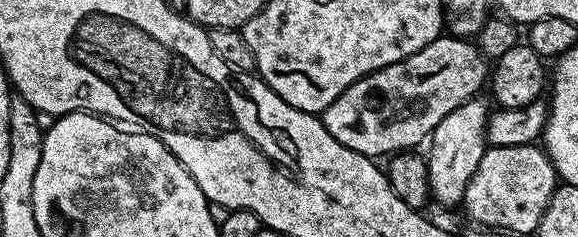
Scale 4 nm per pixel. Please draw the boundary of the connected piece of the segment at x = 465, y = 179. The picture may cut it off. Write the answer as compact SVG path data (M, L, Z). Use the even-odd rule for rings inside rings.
M476 96L461 104L461 108L449 112L449 116L445 116L445 120L441 120L441 124L437 124L437 128L431 133L429 139L431 151L425 154L428 188L430 197L443 206L458 207L462 203L469 188L469 180L473 180L473 172L477 172L481 156L489 148L487 145L489 102L486 97L484 98Z

